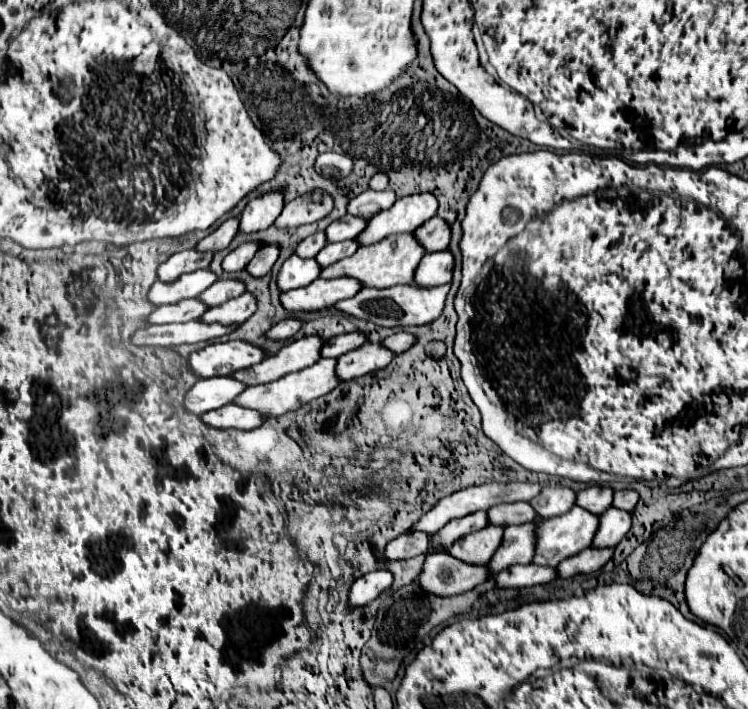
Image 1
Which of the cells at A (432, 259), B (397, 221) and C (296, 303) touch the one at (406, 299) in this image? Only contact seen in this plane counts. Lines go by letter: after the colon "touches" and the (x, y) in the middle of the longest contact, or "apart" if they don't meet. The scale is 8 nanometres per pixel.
A: touches (429, 287)
B: apart
C: touches (347, 298)

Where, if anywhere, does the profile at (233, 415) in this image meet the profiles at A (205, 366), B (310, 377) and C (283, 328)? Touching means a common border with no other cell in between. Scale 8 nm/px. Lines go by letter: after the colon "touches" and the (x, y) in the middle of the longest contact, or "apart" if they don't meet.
A: apart
B: touches (249, 409)
C: apart

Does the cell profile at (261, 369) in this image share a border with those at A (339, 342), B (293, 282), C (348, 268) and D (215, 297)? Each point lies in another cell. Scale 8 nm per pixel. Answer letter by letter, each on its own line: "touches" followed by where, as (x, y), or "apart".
A: touches (320, 348)
B: apart
C: apart
D: apart

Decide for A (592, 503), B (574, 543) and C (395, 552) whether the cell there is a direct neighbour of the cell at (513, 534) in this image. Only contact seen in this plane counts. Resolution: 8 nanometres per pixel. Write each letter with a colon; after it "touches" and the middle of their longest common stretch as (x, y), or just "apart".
A: apart
B: touches (535, 541)
C: apart

